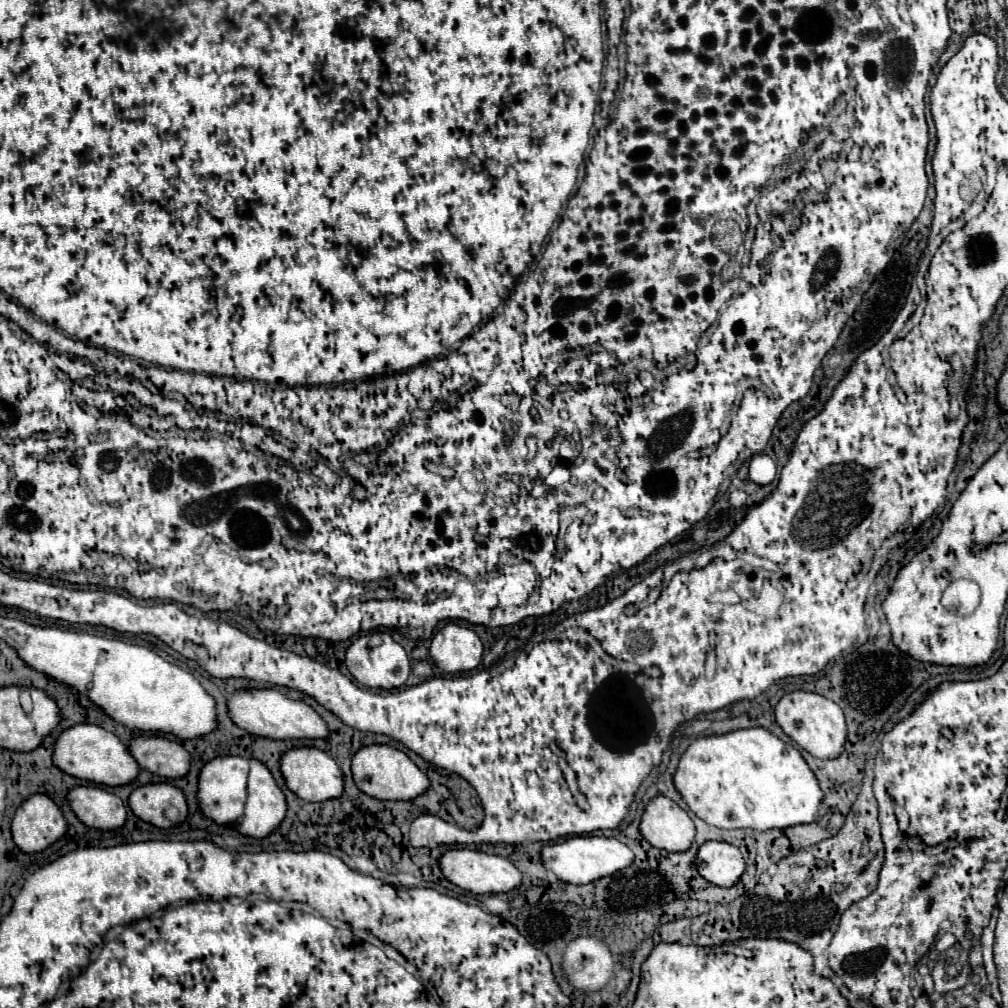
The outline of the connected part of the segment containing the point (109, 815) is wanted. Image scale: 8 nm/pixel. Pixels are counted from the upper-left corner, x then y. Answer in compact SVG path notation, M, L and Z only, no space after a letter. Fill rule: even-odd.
M76 786L68 790L66 800L78 820L90 828L112 830L120 828L126 820L124 802L100 786Z

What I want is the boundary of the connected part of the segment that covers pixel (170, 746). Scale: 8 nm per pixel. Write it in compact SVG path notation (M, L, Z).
M138 736L128 742L128 752L140 764L140 768L158 774L162 778L182 778L190 770L188 752L166 738Z

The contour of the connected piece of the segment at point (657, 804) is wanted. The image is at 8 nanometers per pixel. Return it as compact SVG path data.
M652 798L640 820L642 838L654 848L668 852L684 852L694 840L696 828L690 816L670 798Z

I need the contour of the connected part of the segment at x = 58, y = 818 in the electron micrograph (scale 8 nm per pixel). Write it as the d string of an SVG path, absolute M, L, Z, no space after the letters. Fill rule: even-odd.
M44 794L24 800L12 818L12 840L22 852L42 852L66 832L60 808Z

